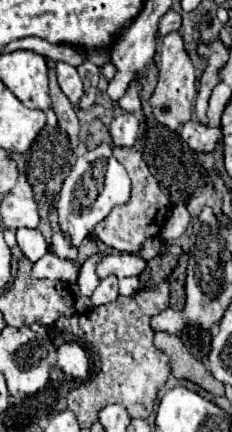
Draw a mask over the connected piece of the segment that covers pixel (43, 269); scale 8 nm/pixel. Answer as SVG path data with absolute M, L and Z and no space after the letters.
M47 252L43 258L39 258L31 270L31 278L57 278L57 280L75 282L77 276L79 276L77 264L61 260L53 252Z

